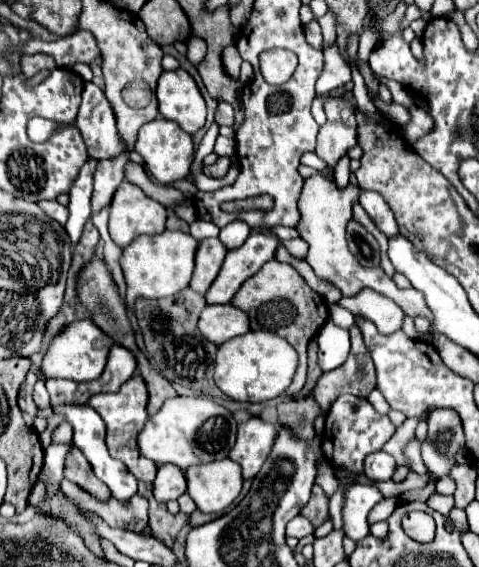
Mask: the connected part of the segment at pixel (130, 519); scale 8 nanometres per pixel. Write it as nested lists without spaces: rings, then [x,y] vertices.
[[[63,479],[61,490],[67,496],[71,496],[75,502],[79,502],[83,508],[93,510],[103,520],[107,520],[111,528],[145,532],[149,526],[149,502],[141,494],[135,494],[125,502],[111,498],[107,504],[101,504],[97,498],[93,498],[91,494],[87,494],[83,488],[79,488],[69,480]]]

